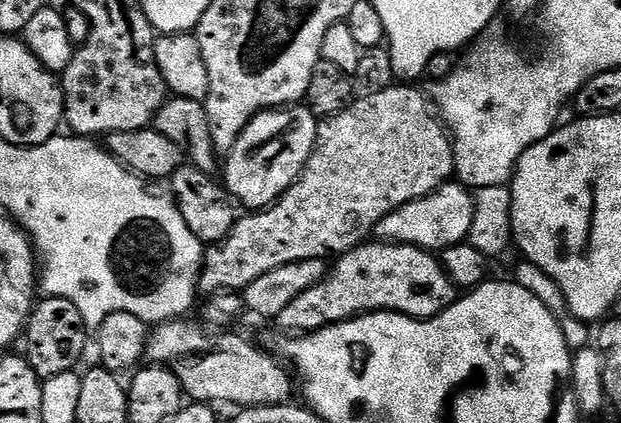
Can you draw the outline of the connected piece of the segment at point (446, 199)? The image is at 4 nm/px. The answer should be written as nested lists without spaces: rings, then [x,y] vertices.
[[[448,182],[433,190],[425,198],[417,198],[381,218],[375,228],[374,239],[388,244],[408,244],[424,248],[429,253],[442,253],[444,248],[464,243],[473,226],[475,198],[472,189],[458,182]]]

